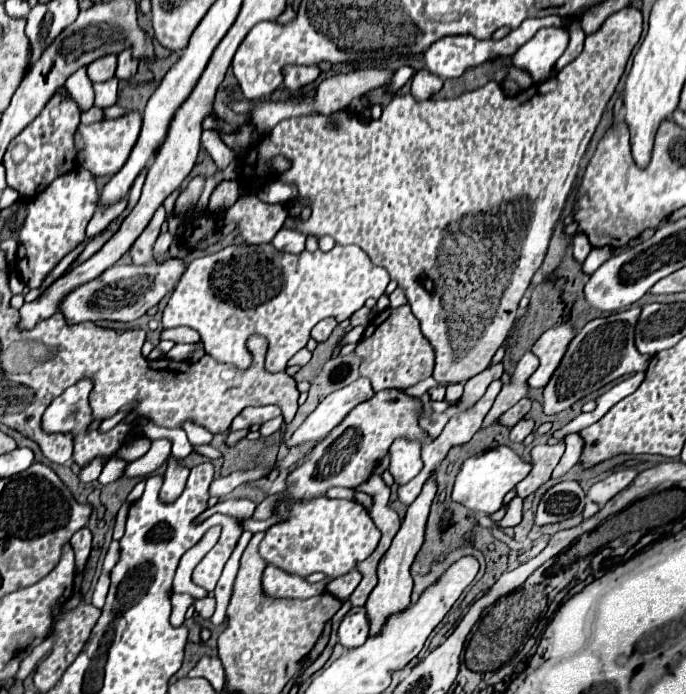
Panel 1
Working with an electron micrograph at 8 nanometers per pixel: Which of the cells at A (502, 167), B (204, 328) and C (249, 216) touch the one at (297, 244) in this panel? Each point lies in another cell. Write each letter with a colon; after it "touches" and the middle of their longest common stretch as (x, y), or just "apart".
A: touches (296, 229)
B: touches (290, 253)
C: touches (276, 233)

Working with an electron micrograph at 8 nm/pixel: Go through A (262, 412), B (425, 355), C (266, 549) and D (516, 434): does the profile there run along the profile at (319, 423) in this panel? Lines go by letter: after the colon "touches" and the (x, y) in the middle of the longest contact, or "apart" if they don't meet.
A: apart
B: touches (370, 383)
C: touches (345, 416)
D: apart

